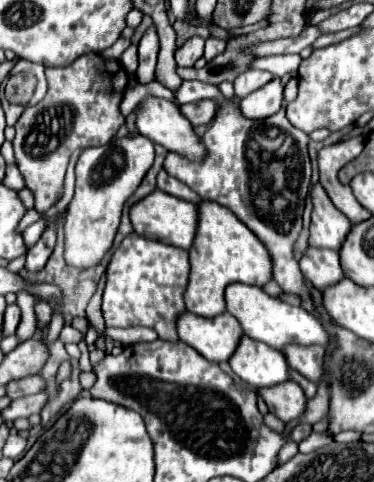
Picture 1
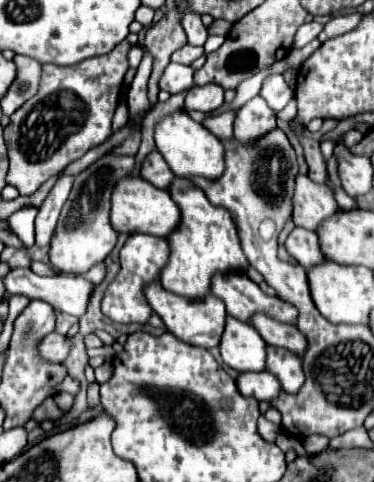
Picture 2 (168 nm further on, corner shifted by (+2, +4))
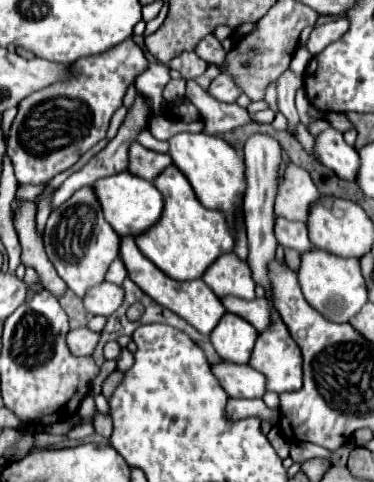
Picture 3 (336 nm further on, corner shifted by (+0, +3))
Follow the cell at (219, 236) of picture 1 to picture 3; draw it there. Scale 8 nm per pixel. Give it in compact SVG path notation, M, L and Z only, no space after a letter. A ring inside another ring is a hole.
M176 165L166 167L154 181L158 191L164 195L164 213L156 227L142 233L136 239L138 249L148 257L164 275L174 281L194 281L200 279L206 269L224 253L234 251L234 235L228 219L218 209L206 209L192 191L192 185L182 175Z

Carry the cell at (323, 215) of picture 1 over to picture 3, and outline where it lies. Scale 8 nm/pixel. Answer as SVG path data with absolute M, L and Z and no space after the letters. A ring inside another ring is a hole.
M288 163L286 165L286 179L278 189L274 211L278 217L290 221L308 221L310 207L320 199L320 191L314 185L308 171L302 167Z

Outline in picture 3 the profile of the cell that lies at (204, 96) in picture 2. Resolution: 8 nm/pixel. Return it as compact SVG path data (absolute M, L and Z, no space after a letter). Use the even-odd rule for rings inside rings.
M224 73L224 75L218 75L218 77L210 83L208 93L210 93L214 99L218 99L218 101L224 101L224 103L234 103L234 101L236 101L236 97L238 97L242 91L234 85L232 77Z

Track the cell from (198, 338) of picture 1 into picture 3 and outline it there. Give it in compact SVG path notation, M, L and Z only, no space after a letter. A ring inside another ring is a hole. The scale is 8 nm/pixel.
M124 237L122 243L120 243L120 257L128 269L128 275L130 279L146 293L150 295L156 303L160 303L162 307L170 309L172 313L176 313L178 317L182 317L186 323L190 323L198 333L202 335L210 335L212 329L216 327L216 323L222 319L222 315L226 313L220 297L216 297L212 293L212 289L208 289L208 285L202 281L202 279L196 279L196 281L186 281L186 283L180 283L180 281L172 281L170 277L164 277L164 273L160 273L160 269L156 269L142 253L140 249L136 247L134 243L134 237Z

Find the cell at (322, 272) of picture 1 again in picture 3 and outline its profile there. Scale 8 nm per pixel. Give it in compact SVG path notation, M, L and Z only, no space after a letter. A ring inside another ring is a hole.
M276 217L276 239L282 247L296 249L298 253L306 253L306 251L312 249L310 239L308 239L306 223Z

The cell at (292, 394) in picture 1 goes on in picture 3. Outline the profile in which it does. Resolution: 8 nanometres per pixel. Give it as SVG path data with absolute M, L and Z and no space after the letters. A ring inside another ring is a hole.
M222 361L220 365L212 365L212 371L230 397L256 399L266 393L266 377L250 365L232 365Z

